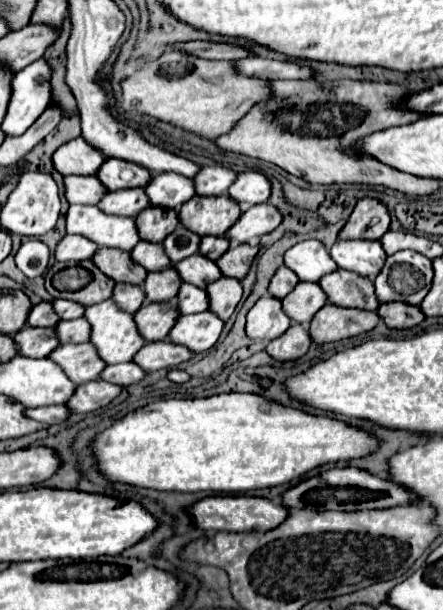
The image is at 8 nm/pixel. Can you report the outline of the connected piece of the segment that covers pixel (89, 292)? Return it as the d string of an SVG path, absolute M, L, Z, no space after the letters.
M88 263L88 271L94 275L94 279L84 289L74 291L74 293L54 293L54 297L64 297L64 299L70 299L70 301L78 301L80 305L86 305L86 307L110 299L112 297L112 289L114 289L114 281L108 279L92 263Z

